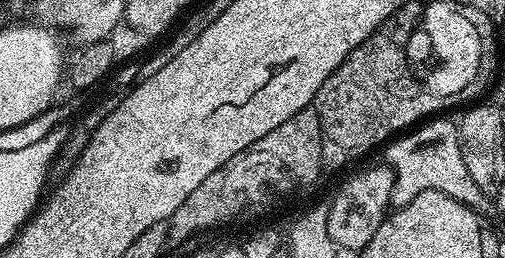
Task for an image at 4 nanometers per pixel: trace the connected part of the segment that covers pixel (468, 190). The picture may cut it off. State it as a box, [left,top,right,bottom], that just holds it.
[384,119,483,207]

